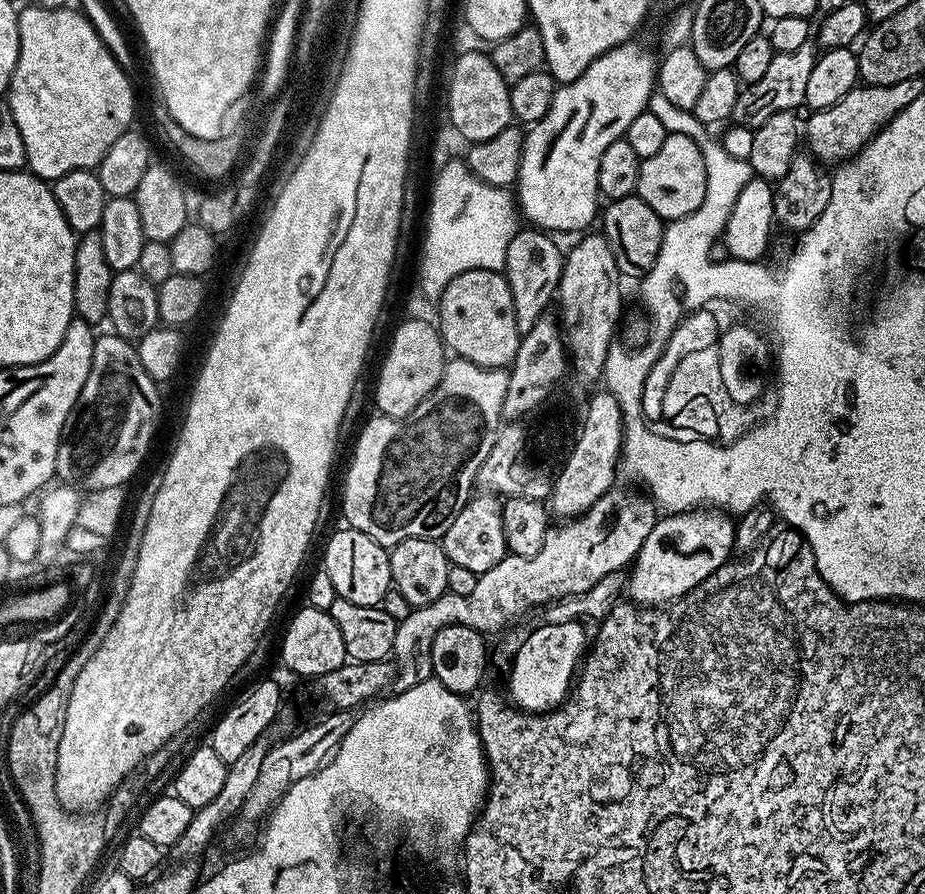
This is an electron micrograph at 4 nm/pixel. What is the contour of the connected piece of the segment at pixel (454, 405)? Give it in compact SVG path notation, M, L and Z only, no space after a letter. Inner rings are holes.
M452 358L445 363L444 373L435 390L424 399L408 416L386 416L376 414L376 417L365 426L356 440L356 449L352 452L352 465L348 468L348 477L344 480L344 516L351 527L357 528L362 534L374 538L385 546L393 546L404 539L422 538L439 541L450 530L454 518L467 506L474 489L477 487L476 475L486 461L490 450L494 449L496 436L502 427L504 415L504 399L508 389L507 371L499 368L483 368L469 360Z

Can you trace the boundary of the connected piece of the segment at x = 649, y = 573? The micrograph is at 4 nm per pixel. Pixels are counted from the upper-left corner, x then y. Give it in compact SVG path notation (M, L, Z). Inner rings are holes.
M688 509L659 517L629 569L627 597L641 607L664 606L680 599L731 559L735 541L733 517L717 509Z

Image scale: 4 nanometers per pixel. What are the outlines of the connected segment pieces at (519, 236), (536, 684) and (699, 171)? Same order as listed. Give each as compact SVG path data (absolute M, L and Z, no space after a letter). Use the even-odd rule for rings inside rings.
M524 226L514 234L514 238L510 238L510 246L506 246L506 262L502 274L508 279L510 294L514 298L514 318L518 330L522 334L528 332L530 326L534 326L534 322L538 322L538 318L549 311L548 303L551 300L553 303L560 286L560 275L564 269L565 253L562 248L560 252L559 246L552 240L555 239L549 233L535 226Z
M576 622L541 623L519 646L510 676L507 695L521 711L539 714L561 707L568 698L579 664L588 646L587 629Z
M670 132L656 153L640 161L635 195L640 196L642 202L646 202L646 206L650 206L650 210L665 222L694 214L694 210L702 206L702 198L706 198L706 162L698 142L686 138L686 134Z

